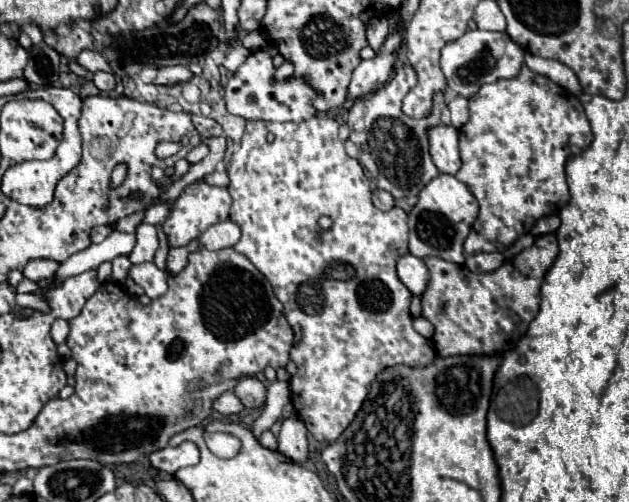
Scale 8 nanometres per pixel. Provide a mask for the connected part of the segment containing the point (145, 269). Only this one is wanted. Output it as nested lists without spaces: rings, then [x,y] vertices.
[[[155,263],[133,265],[129,269],[129,275],[137,285],[141,285],[145,289],[149,299],[157,299],[157,297],[165,295],[165,291],[167,291],[167,277],[161,269],[155,267]]]

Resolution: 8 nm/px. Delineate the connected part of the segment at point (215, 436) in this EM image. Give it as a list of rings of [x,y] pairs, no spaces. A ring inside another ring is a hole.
[[[205,431],[205,441],[207,441],[207,447],[217,455],[217,457],[223,457],[223,459],[229,459],[229,457],[235,457],[241,443],[235,435],[229,435],[229,433],[209,433]]]

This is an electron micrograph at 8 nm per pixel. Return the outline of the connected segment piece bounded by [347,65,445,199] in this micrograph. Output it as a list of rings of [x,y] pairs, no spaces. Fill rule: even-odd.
[[[401,65],[393,71],[391,79],[373,95],[365,99],[357,99],[349,111],[349,129],[351,141],[361,145],[361,165],[369,169],[379,189],[389,191],[395,199],[417,195],[433,177],[439,175],[439,169],[433,165],[427,145],[427,129],[429,125],[439,125],[441,109],[445,105],[443,95],[437,93],[433,99],[433,109],[429,117],[413,119],[401,111],[401,101],[409,89],[417,83],[417,75],[411,65]]]

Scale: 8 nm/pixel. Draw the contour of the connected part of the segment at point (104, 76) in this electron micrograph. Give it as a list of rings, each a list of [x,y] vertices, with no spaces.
[[[97,71],[97,73],[93,75],[93,83],[95,83],[101,91],[113,91],[113,87],[115,87],[115,77],[113,77],[111,73],[107,73],[107,71]]]

